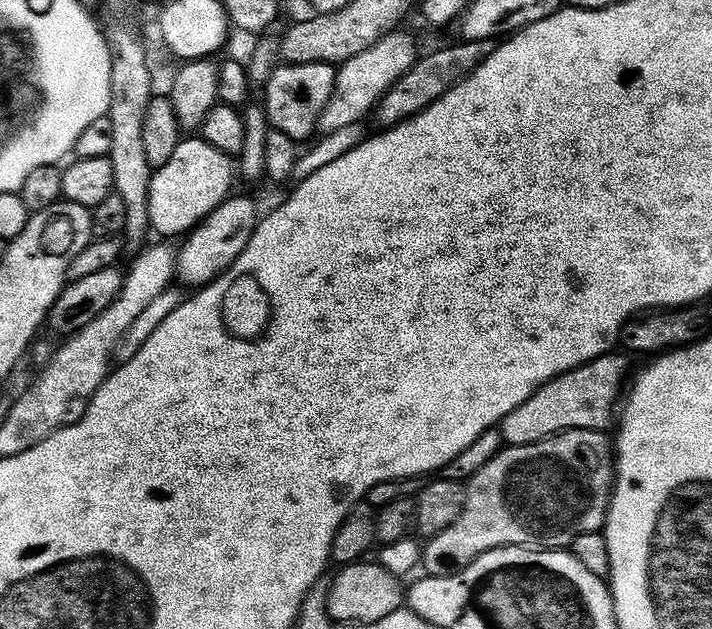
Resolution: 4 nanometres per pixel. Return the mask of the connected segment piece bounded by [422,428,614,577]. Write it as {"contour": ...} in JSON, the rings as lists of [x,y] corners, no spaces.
{"contour":[[[569,428],[547,440],[533,444],[509,444],[501,447],[475,474],[467,477],[464,509],[446,530],[431,537],[422,548],[422,568],[429,577],[439,577],[451,564],[463,566],[492,548],[564,550],[575,536],[599,533],[608,513],[614,479],[614,444],[603,431]]]}

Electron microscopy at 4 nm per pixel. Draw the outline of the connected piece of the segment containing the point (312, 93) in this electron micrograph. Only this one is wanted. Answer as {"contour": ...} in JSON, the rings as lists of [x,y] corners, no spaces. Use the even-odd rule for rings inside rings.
{"contour":[[[306,62],[305,64],[285,64],[273,68],[268,81],[263,84],[262,105],[269,125],[275,131],[286,134],[291,140],[303,142],[313,131],[317,131],[320,115],[326,102],[330,102],[332,91],[336,89],[336,68],[331,64]]]}

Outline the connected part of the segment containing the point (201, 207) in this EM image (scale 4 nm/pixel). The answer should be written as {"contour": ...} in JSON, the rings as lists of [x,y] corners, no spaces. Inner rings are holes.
{"contour":[[[203,138],[181,139],[180,144],[174,146],[174,154],[170,154],[170,162],[152,173],[148,187],[148,223],[151,231],[157,232],[160,238],[174,238],[170,236],[195,228],[223,200],[228,199],[233,191],[232,174],[234,178],[233,157],[210,146]]]}

